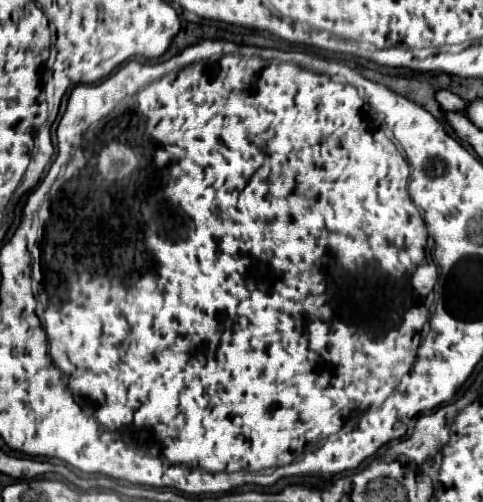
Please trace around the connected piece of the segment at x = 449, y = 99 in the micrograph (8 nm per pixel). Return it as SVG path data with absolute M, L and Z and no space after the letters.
M439 90L435 98L437 98L439 104L443 106L443 110L449 110L449 112L461 112L461 114L463 114L463 110L465 110L465 106L467 106L465 100L461 100L457 94L453 94L453 92L449 92L449 90Z

